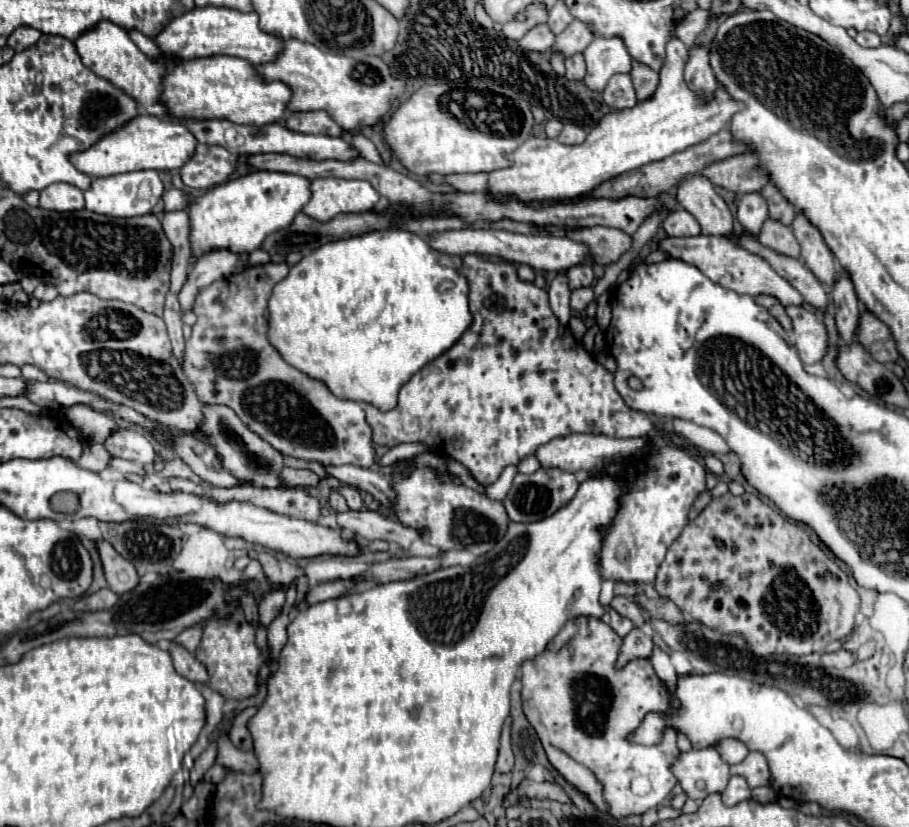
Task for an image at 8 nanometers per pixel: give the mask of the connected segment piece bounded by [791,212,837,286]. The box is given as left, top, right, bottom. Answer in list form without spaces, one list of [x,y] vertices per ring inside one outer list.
[[[797,212],[791,230],[801,246],[801,260],[823,284],[831,286],[837,278],[837,268],[835,268],[835,258],[829,246],[825,244],[821,232],[801,212]]]

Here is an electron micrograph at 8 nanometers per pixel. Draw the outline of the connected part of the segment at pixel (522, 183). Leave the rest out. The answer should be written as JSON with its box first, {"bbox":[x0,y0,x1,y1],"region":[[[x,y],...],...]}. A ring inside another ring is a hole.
{"bbox":[489,38,743,200],"region":[[[673,38],[667,44],[667,60],[659,70],[659,84],[649,100],[637,102],[627,110],[605,114],[587,134],[585,142],[577,146],[567,146],[551,138],[531,136],[513,154],[509,154],[509,158],[515,162],[511,168],[491,172],[489,192],[515,194],[521,200],[577,198],[591,192],[601,182],[677,154],[729,126],[733,114],[737,114],[743,104],[733,100],[725,86],[717,86],[711,96],[691,90],[683,78],[685,58],[685,44]]]}

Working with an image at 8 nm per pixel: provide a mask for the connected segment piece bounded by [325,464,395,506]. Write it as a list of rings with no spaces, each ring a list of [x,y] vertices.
[[[325,466],[327,476],[333,476],[341,484],[349,484],[353,488],[359,488],[363,492],[373,494],[375,500],[379,500],[383,506],[391,506],[395,500],[395,490],[391,490],[391,482],[385,474],[361,468],[361,466]]]

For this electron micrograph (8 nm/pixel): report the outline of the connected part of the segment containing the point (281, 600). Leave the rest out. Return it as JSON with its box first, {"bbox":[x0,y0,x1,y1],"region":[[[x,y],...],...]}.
{"bbox":[259,588,285,628],"region":[[[281,588],[269,590],[267,594],[261,596],[261,600],[259,600],[259,620],[261,620],[263,628],[267,628],[281,614],[283,604],[285,604],[285,592]]]}

